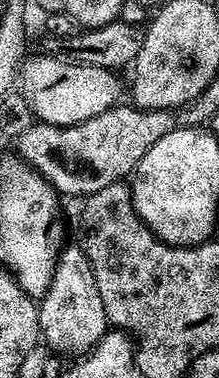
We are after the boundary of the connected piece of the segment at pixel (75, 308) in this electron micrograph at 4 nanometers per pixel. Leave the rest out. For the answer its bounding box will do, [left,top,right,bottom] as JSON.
[38,246,108,357]

